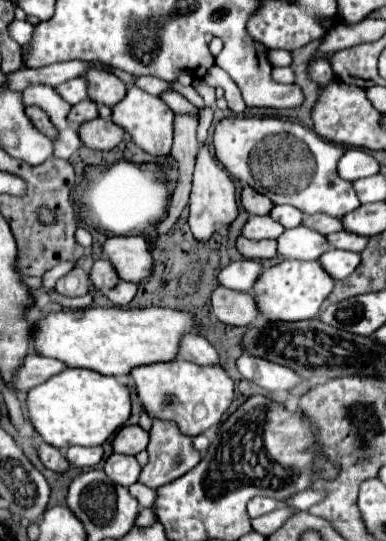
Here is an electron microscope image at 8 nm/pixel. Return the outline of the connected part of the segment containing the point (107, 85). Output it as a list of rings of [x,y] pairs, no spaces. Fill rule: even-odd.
[[[92,68],[84,74],[84,78],[88,80],[88,96],[96,104],[106,104],[112,108],[126,96],[126,84],[110,72]]]

